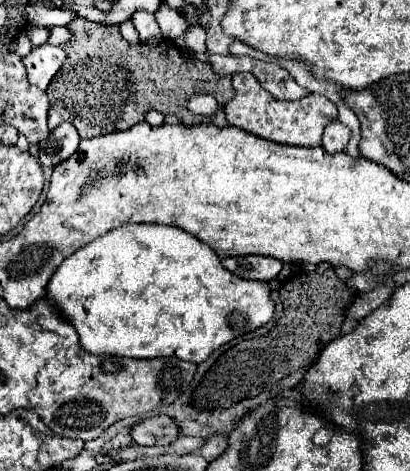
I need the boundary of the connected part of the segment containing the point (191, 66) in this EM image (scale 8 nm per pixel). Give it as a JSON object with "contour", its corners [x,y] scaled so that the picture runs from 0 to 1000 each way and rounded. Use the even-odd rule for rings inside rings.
{"contour":[[[212,40],[173,45],[168,62],[183,70],[183,87],[154,96],[163,130],[115,189],[124,206],[124,278],[154,257],[168,257],[188,270],[198,295],[217,295],[320,274],[329,261],[354,257],[363,236],[427,244],[446,265],[471,265],[476,244],[456,231],[456,210],[471,200],[515,197],[537,227],[573,206],[559,159],[529,163],[515,138],[485,125],[471,134],[446,130],[441,108],[412,87],[398,87],[388,100],[349,91],[320,96],[295,79],[285,53],[241,53]],[[532,185],[549,189],[549,200],[527,197]]]}

